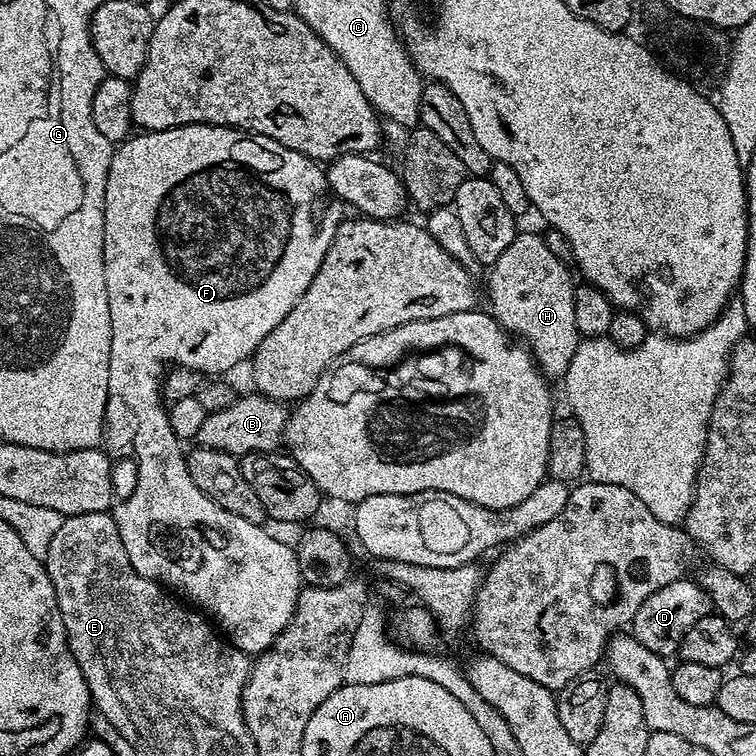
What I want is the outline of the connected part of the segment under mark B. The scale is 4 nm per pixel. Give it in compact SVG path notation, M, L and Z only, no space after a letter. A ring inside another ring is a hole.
M237 395L234 406L226 406L226 410L209 412L206 422L202 422L202 430L198 430L195 443L202 448L228 452L237 458L251 452L275 453L279 449L276 447L281 447L284 439L289 409L281 401L272 400L268 396L251 395Z

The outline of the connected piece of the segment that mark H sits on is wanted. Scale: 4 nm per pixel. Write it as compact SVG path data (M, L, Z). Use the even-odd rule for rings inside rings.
M520 230L517 231L514 242L510 242L510 246L506 246L506 250L502 250L502 254L491 264L489 272L492 273L488 276L488 300L492 303L490 315L505 332L526 341L526 347L536 361L536 367L548 378L564 377L570 366L570 358L574 358L574 350L578 350L582 339L574 322L574 294L577 285L572 282L568 267L565 261L554 258L550 246L546 246L539 231L536 233Z

